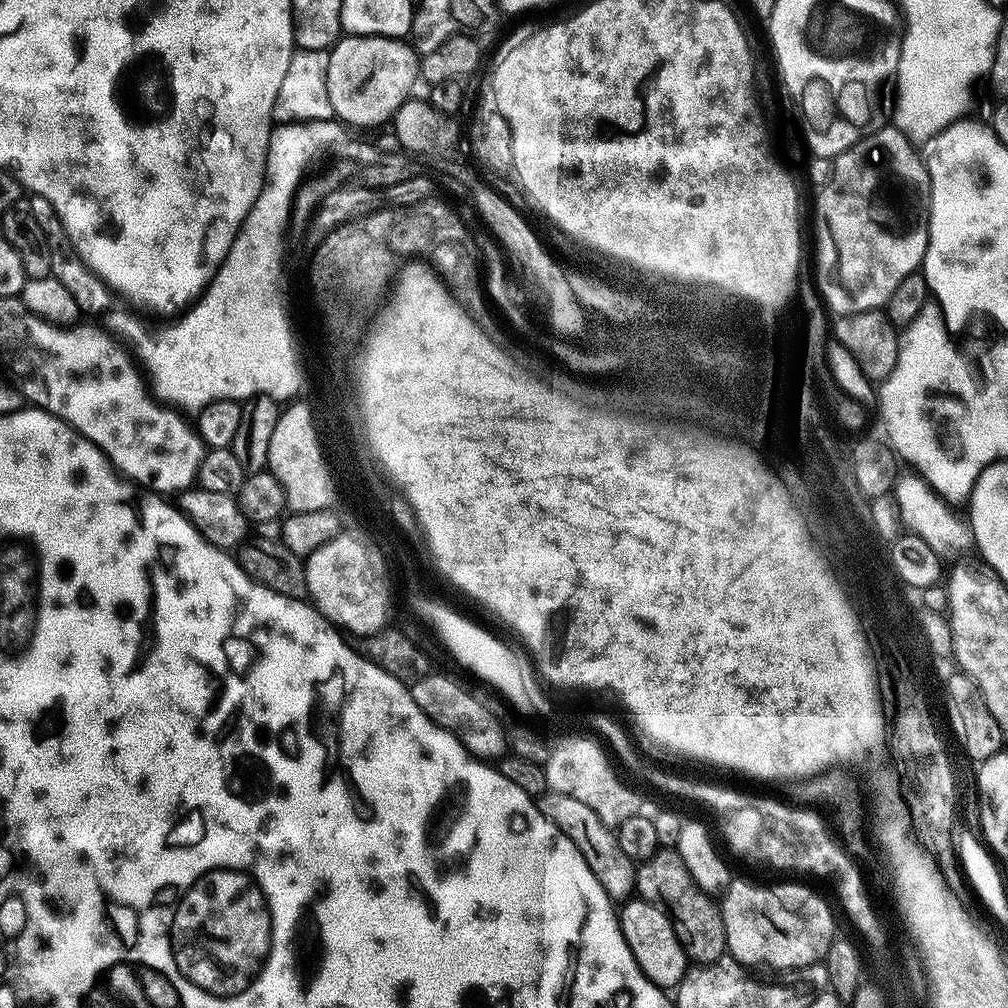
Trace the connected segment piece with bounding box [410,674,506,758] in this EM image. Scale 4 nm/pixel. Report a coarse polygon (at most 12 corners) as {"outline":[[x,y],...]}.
{"outline":[[448,676],[413,680],[418,710],[477,758],[499,758],[506,734]]}

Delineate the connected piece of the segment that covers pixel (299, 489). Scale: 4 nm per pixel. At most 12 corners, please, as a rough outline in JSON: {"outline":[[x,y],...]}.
{"outline":[[291,404],[267,471],[289,513],[332,508],[338,484],[313,409]]}

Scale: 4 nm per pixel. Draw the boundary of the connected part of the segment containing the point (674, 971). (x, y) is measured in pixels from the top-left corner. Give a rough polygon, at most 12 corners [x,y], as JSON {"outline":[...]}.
{"outline":[[619,905],[620,935],[638,971],[675,989],[690,961],[668,915]]}

